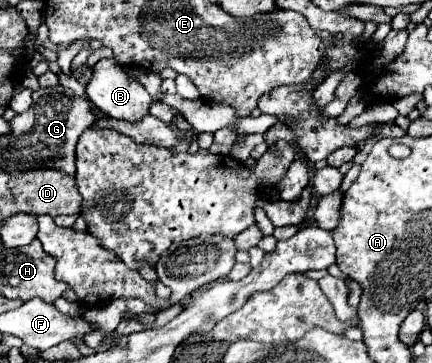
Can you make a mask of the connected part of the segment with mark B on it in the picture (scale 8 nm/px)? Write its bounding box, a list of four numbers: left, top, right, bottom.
[86,58,152,122]

